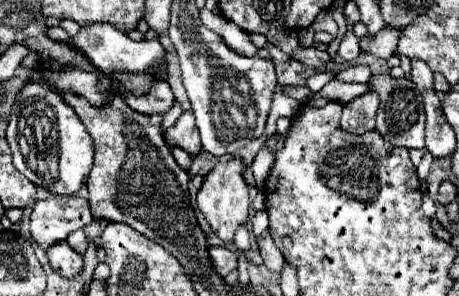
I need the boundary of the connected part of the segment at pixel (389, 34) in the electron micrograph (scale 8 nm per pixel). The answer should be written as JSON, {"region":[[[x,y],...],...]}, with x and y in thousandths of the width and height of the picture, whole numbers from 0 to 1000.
{"region":[[[828,98],[828,111],[819,111],[815,125],[797,118],[784,132],[784,166],[797,172],[797,179],[810,179],[828,199],[850,199],[858,186],[858,166],[863,166],[863,139],[871,125],[871,105],[858,105],[858,98]]]}

